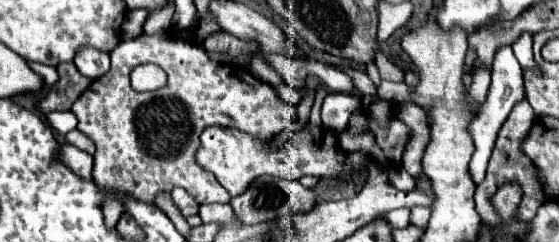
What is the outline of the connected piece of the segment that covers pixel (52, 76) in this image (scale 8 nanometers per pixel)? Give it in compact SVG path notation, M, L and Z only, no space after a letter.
M29 63L29 67L37 73L43 75L47 87L53 87L57 81L59 81L59 73L57 73L57 67L49 67L49 65L39 65L39 63Z

